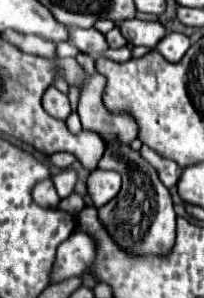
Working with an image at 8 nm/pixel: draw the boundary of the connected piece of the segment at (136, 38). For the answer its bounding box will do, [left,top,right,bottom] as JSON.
[120,18,168,50]

